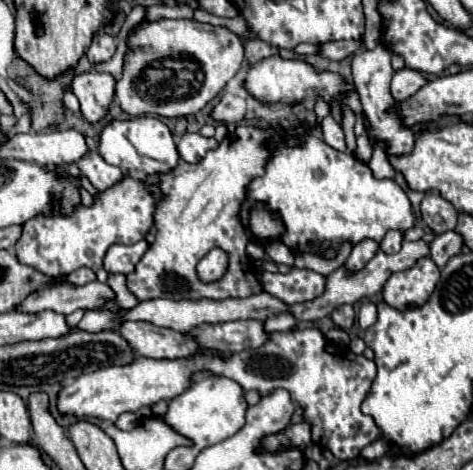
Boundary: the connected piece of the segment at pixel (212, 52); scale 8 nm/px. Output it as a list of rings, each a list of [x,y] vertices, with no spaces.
[[[160,18],[156,22],[142,20],[136,24],[132,30],[128,30],[128,46],[136,46],[134,50],[128,50],[124,56],[124,70],[122,70],[122,80],[116,80],[114,86],[114,98],[124,104],[130,104],[128,110],[124,110],[130,116],[188,116],[196,114],[202,110],[212,98],[220,94],[220,90],[226,86],[230,78],[236,76],[236,72],[242,66],[244,60],[244,48],[242,40],[230,32],[228,28],[222,26],[212,26],[212,24],[202,24],[196,20],[166,20]]]

